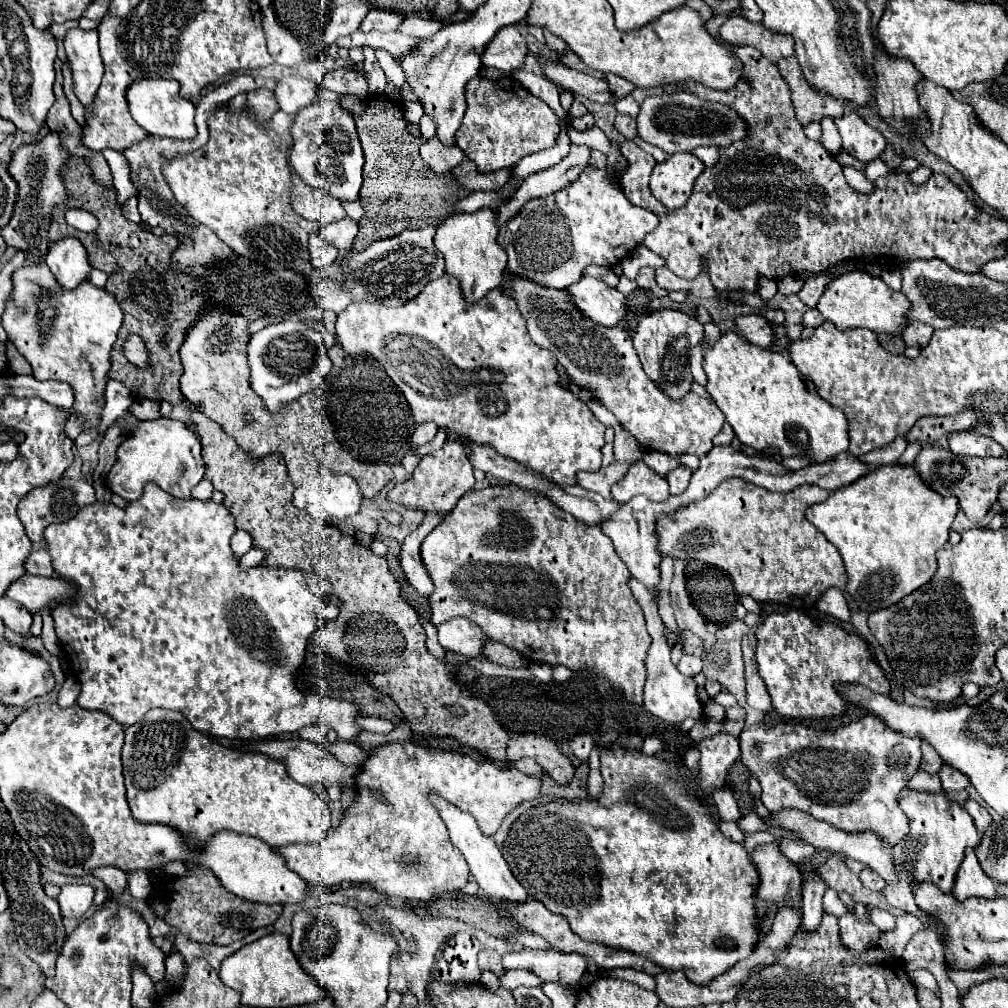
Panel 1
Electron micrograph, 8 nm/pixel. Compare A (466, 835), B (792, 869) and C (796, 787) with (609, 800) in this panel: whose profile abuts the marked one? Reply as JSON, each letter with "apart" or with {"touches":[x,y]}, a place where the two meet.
{"A":{"touches":[512,873]},"B":{"touches":[758,874]},"C":{"touches":[740,748]}}

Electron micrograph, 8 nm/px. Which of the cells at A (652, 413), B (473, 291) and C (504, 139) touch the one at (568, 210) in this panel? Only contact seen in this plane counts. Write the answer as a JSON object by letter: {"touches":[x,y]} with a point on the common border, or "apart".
{"A":{"touches":[533,282]},"B":{"touches":[502,249]},"C":"apart"}

